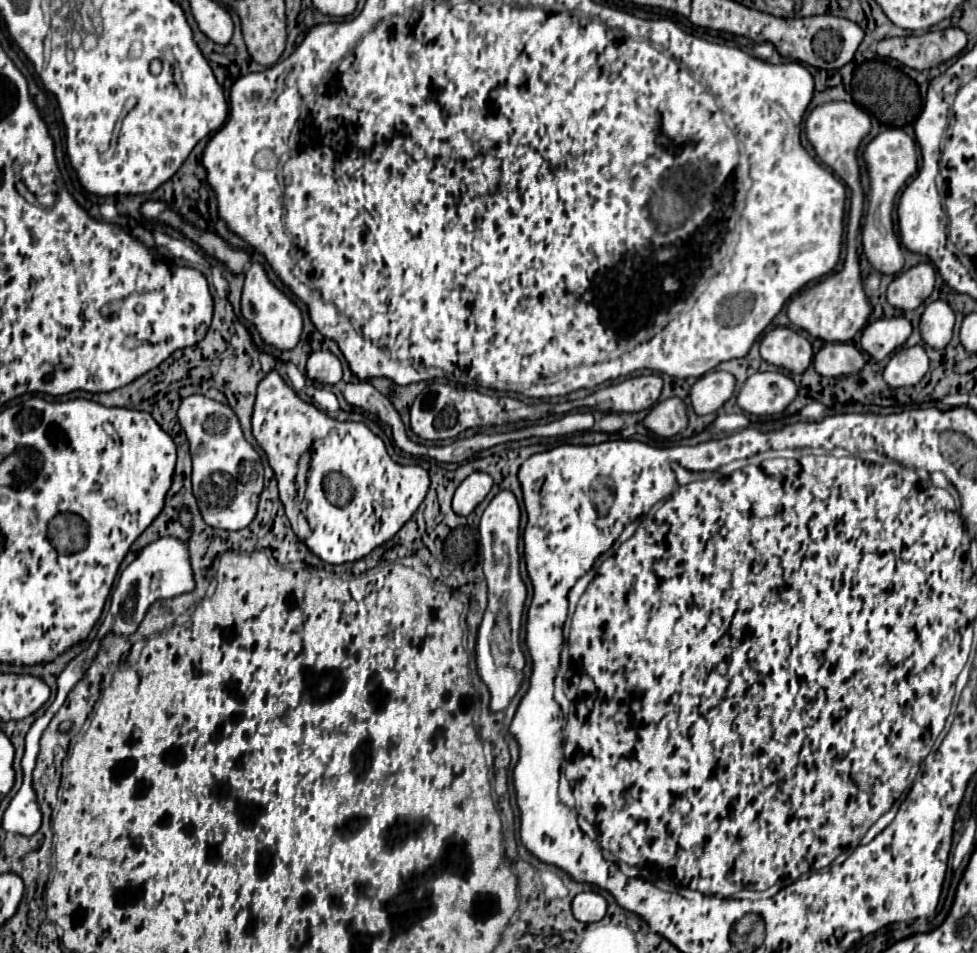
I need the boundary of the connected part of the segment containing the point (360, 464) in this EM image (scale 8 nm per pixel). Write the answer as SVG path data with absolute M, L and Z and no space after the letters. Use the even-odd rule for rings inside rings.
M275 369L267 373L267 377L263 377L263 381L257 387L257 399L253 407L253 437L265 451L269 465L275 471L279 495L287 495L287 485L295 489L295 473L299 467L299 459L303 451L315 445L309 461L309 471L307 471L305 497L301 499L299 505L295 505L297 511L293 513L295 517L291 515L291 523L293 523L293 529L299 533L299 515L301 519L305 519L309 533L305 535L303 543L325 563L337 565L337 563L357 561L369 555L381 543L389 541L411 519L411 515L417 511L417 507L421 505L429 489L429 475L423 467L395 463L389 457L383 439L377 437L365 423L355 423L355 421L341 423L337 419L331 419L325 411L317 409L315 405L301 401L297 393L283 381L283 377ZM339 485L345 485L343 487L345 491L347 491L347 485L351 485L351 493L353 493L351 501L341 507L329 503L327 499L327 497L341 497L341 493L335 493L341 489Z

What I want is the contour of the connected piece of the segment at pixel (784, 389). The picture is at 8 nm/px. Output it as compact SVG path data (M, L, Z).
M757 371L741 387L737 403L753 415L781 413L797 395L795 381L779 371Z

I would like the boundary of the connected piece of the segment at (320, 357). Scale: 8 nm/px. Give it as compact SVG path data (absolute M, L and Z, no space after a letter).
M315 351L307 361L307 375L313 381L325 385L337 385L343 377L343 367L339 357L335 357L331 351Z

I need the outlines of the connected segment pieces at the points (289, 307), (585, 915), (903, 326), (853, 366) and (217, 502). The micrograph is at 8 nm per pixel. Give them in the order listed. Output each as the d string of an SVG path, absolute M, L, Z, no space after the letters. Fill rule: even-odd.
M251 263L251 267L245 273L241 313L247 321L251 321L257 327L265 343L277 349L293 349L297 345L301 329L303 329L303 313L281 289L273 285L273 281L267 277L267 271L261 263Z
M579 893L573 899L573 915L575 919L583 921L583 923L595 923L601 921L607 913L607 901L599 895L599 893Z
M903 315L883 317L869 323L861 333L861 347L873 357L883 359L891 355L911 335L911 323Z
M825 343L813 357L813 365L823 377L843 377L857 373L865 365L865 359L853 343Z
M191 395L181 401L177 417L189 439L193 457L193 495L205 523L213 529L245 529L257 513L259 495L263 491L263 467L259 453L245 441L235 411L209 397Z

